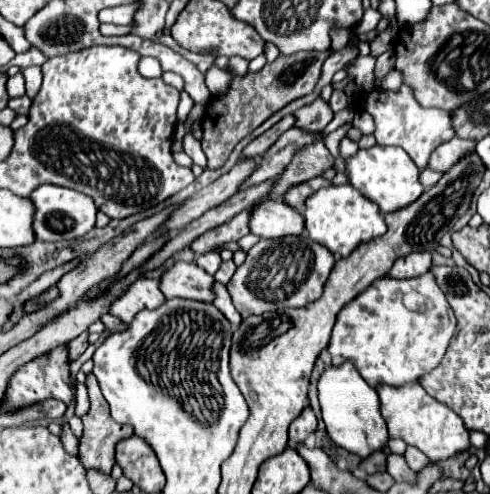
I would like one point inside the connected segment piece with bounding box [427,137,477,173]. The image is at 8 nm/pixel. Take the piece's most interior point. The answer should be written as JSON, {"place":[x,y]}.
{"place":[448,153]}

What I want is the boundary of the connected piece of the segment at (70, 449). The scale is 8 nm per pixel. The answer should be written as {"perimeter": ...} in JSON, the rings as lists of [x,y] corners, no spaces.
{"perimeter":[[[68,424],[62,425],[63,432],[60,436],[65,450],[73,456],[77,456],[79,450],[79,441],[73,435]]]}

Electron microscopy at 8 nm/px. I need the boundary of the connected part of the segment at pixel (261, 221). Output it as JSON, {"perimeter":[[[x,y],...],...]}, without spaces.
{"perimeter":[[[267,199],[251,209],[249,229],[253,235],[263,239],[277,239],[285,235],[301,235],[303,233],[303,217],[293,207],[283,201]]]}

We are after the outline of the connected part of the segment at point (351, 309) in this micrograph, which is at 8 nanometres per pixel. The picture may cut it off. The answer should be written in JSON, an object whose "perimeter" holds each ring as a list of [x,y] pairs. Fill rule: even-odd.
{"perimeter":[[[423,273],[413,279],[393,279],[389,275],[379,277],[373,281],[369,289],[359,293],[353,301],[349,301],[339,313],[333,327],[329,353],[333,359],[333,365],[339,365],[341,361],[349,359],[355,363],[359,375],[371,385],[387,383],[387,385],[403,385],[403,383],[415,383],[421,375],[427,373],[427,369],[437,367],[441,361],[451,337],[455,333],[455,315],[451,305],[447,303],[443,291],[437,287],[435,277],[431,273]]]}

